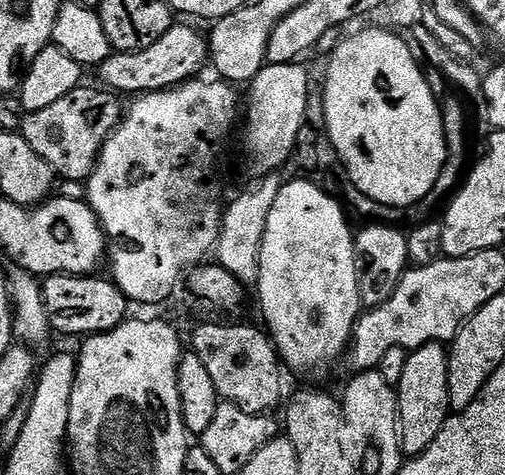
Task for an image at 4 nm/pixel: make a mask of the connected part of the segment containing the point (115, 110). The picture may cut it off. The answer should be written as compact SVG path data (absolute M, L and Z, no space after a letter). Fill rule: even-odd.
M83 84L68 92L68 96L56 100L56 104L40 108L40 112L26 114L21 119L22 138L32 144L32 152L43 158L59 179L85 183L98 163L102 146L124 117L124 106L117 102L119 99L105 89L97 89L93 90L89 84Z

